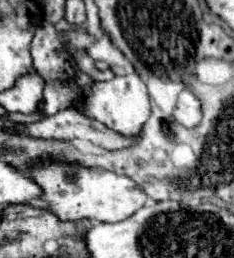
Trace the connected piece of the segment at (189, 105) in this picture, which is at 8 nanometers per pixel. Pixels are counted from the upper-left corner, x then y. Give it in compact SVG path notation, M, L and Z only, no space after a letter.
M184 89L178 95L178 103L174 109L174 119L184 127L196 127L202 121L202 105L194 93Z

